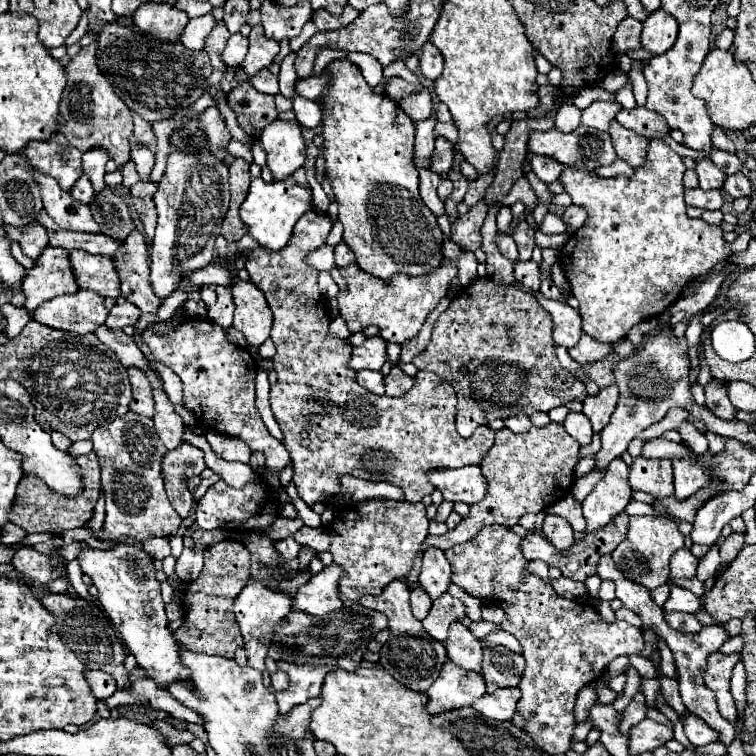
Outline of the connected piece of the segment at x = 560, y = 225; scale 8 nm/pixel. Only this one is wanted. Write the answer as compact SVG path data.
M546 213L544 221L540 225L540 231L546 233L546 235L558 235L558 233L564 233L566 231L566 225L564 225L564 221L558 215Z

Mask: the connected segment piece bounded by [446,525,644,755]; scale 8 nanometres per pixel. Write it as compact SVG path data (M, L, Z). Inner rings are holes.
M490 525L490 527L484 527L474 539L470 539L462 545L454 545L452 549L446 549L446 557L452 565L452 583L456 583L458 587L462 587L464 591L468 591L474 597L494 599L506 611L508 619L502 623L502 629L512 633L520 641L522 653L526 659L526 669L524 669L522 681L518 685L522 691L522 699L518 701L516 709L528 721L524 731L546 753L556 755L556 753L566 753L570 749L572 731L576 727L574 703L578 699L578 691L584 685L588 685L590 681L594 681L602 673L602 669L618 655L640 653L644 647L644 639L642 639L640 627L634 627L626 621L606 623L606 621L602 621L602 617L590 603L564 599L552 589L550 583L544 583L536 575L524 575L526 559L518 549L520 541L522 541L522 537L510 533L506 527Z

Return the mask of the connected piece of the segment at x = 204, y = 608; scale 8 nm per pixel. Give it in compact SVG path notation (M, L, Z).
M226 539L204 551L204 569L196 581L190 581L186 595L182 599L186 617L182 627L174 631L174 637L180 645L198 653L234 657L234 649L242 645L242 637L240 625L236 625L236 617L232 613L232 605L250 579L248 569L250 551L244 543Z

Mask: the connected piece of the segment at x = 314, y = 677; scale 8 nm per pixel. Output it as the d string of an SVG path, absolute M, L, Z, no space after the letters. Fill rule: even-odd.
M278 661L276 663L280 671L284 671L290 677L290 687L286 691L276 691L276 701L280 715L288 715L290 709L298 703L306 703L312 697L320 695L322 681L332 667L314 667L314 665L296 665L296 663L286 663Z

